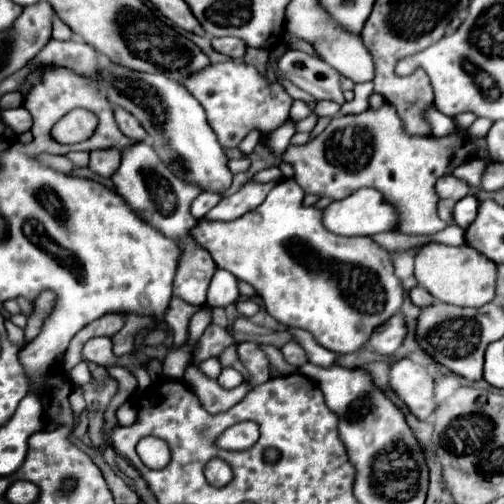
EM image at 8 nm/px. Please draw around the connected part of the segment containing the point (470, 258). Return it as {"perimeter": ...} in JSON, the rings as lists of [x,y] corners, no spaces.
{"perimeter":[[[424,245],[414,257],[414,275],[418,285],[442,303],[458,307],[482,307],[496,297],[496,265],[470,245]]]}

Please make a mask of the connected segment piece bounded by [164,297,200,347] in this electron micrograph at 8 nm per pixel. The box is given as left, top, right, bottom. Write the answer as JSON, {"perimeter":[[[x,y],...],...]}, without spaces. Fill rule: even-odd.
{"perimeter":[[[178,297],[170,299],[170,305],[164,313],[164,321],[172,329],[174,347],[180,347],[188,340],[188,323],[196,311],[200,311],[200,307],[192,307]]]}

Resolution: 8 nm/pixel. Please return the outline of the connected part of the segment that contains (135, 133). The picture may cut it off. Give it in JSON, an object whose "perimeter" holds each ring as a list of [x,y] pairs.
{"perimeter":[[[116,107],[116,109],[114,109],[114,117],[116,117],[116,123],[118,123],[120,131],[122,131],[126,137],[130,137],[130,139],[134,139],[134,141],[146,139],[146,133],[144,133],[142,125],[140,125],[140,123],[136,121],[136,117],[132,117],[128,111]]]}

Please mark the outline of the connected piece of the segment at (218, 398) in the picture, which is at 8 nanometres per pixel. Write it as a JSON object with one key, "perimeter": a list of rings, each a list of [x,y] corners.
{"perimeter":[[[190,365],[184,373],[184,381],[196,391],[196,395],[200,397],[204,409],[208,409],[208,413],[220,413],[226,411],[228,407],[236,405],[238,401],[244,399],[244,395],[250,391],[248,381],[240,383],[236,389],[226,391],[222,389],[216,381],[212,381],[210,377],[204,377],[204,373],[200,373],[200,369],[196,365]]]}

